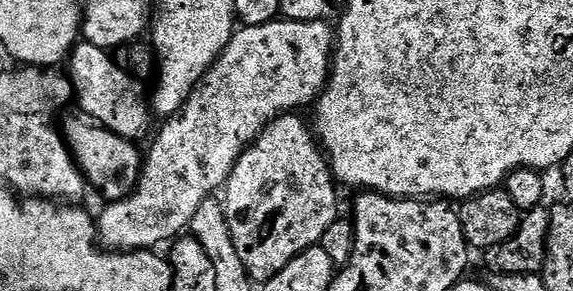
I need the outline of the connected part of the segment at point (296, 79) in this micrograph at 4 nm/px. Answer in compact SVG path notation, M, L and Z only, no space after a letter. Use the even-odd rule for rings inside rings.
M274 21L272 23L264 23L258 27L242 26L240 30L234 34L229 40L229 46L225 48L220 56L219 62L215 69L210 70L207 75L207 82L200 89L194 90L193 94L188 96L185 112L178 119L173 119L161 132L157 135L157 144L153 147L153 152L148 152L147 158L143 163L143 174L133 192L127 199L119 199L108 204L109 208L102 213L101 219L99 215L99 239L106 248L112 249L117 253L128 253L131 251L143 251L146 249L156 248L156 243L161 243L164 239L169 239L172 235L177 235L181 230L188 228L193 222L195 213L199 209L199 205L204 199L210 198L217 190L224 188L229 182L235 165L244 155L249 145L257 139L257 136L273 122L279 115L296 112L297 107L305 107L314 102L320 96L321 92L327 86L327 80L331 75L331 60L335 55L335 31L328 27L325 21L318 22L290 22L290 21Z

